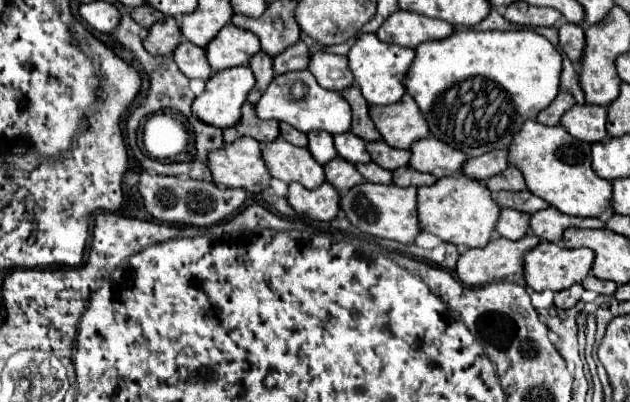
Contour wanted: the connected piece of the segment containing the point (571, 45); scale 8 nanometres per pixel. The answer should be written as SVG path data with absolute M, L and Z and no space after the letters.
M569 22L561 24L559 26L559 46L569 56L573 66L579 68L579 58L583 54L583 46L585 46L585 32L583 32L583 28L577 26L577 24L569 24Z

